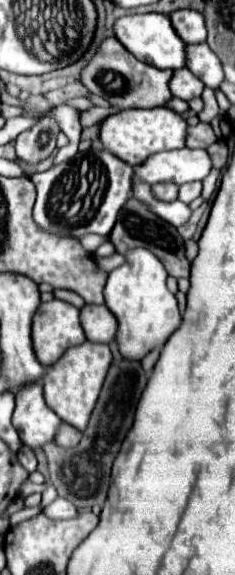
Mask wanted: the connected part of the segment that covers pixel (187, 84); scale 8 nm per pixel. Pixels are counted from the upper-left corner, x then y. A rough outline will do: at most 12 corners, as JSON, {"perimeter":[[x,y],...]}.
{"perimeter":[[186,67],[176,69],[170,91],[184,101],[202,95],[202,81]]}

